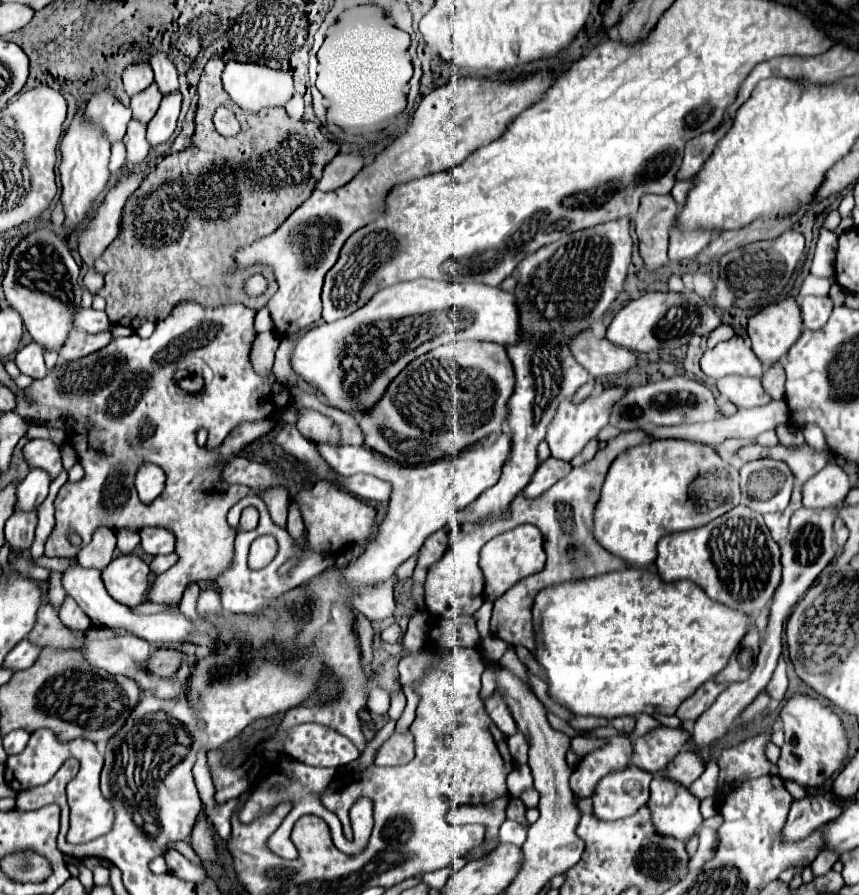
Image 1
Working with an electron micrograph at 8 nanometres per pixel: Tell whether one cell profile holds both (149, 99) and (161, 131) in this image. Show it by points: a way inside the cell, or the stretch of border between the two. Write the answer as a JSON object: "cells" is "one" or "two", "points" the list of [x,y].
{"cells":"two","points":[[146,126],[149,124],[149,121],[151,121],[151,119],[153,119],[153,117],[155,117],[155,115],[157,114],[162,98],[164,96]]}

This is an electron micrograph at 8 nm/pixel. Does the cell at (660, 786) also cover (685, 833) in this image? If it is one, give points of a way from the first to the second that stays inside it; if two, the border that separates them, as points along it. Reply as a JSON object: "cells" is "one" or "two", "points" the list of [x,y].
{"cells":"one","points":[[674,787],[682,793],[675,802]]}

